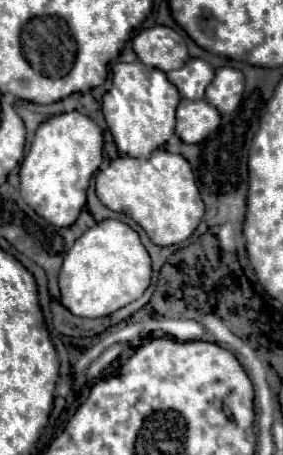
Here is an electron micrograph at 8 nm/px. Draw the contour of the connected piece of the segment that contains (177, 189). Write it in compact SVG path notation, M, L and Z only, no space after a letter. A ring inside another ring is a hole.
M164 149L148 159L118 157L96 173L96 195L112 211L132 217L156 245L176 245L186 241L204 215L204 203L194 181L190 163L182 155Z

